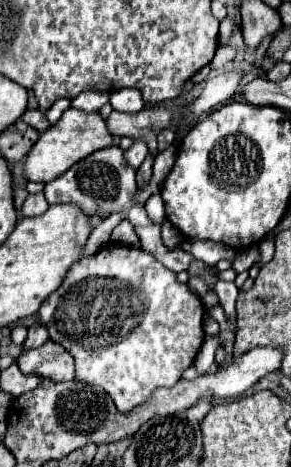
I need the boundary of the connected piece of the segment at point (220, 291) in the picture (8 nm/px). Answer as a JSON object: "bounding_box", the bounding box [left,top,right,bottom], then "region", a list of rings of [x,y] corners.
{"bounding_box":[213,268,239,324],"region":[[[213,268],[213,274],[215,274],[215,278],[217,278],[217,282],[215,284],[215,292],[219,298],[220,304],[225,310],[225,314],[227,314],[227,318],[229,318],[229,322],[231,324],[235,324],[235,298],[237,298],[237,294],[239,294],[239,290],[235,288],[235,284],[233,282],[225,282],[219,278],[219,272]]]}

